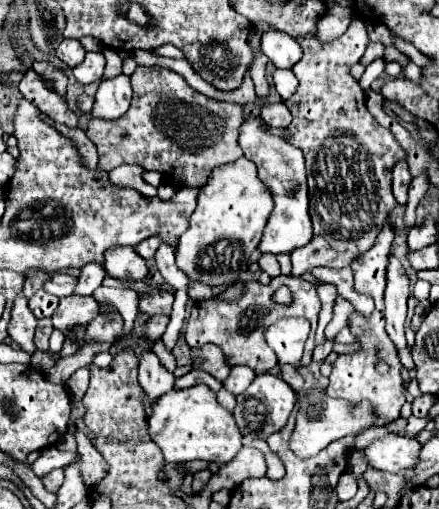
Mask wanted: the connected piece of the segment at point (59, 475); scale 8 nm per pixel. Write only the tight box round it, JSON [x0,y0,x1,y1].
[42,469,64,493]

